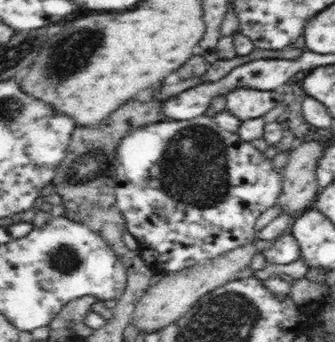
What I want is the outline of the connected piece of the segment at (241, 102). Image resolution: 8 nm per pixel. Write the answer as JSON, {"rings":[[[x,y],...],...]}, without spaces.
{"rings":[[[235,88],[227,95],[226,111],[242,122],[257,117],[264,118],[280,99],[275,91]]]}

